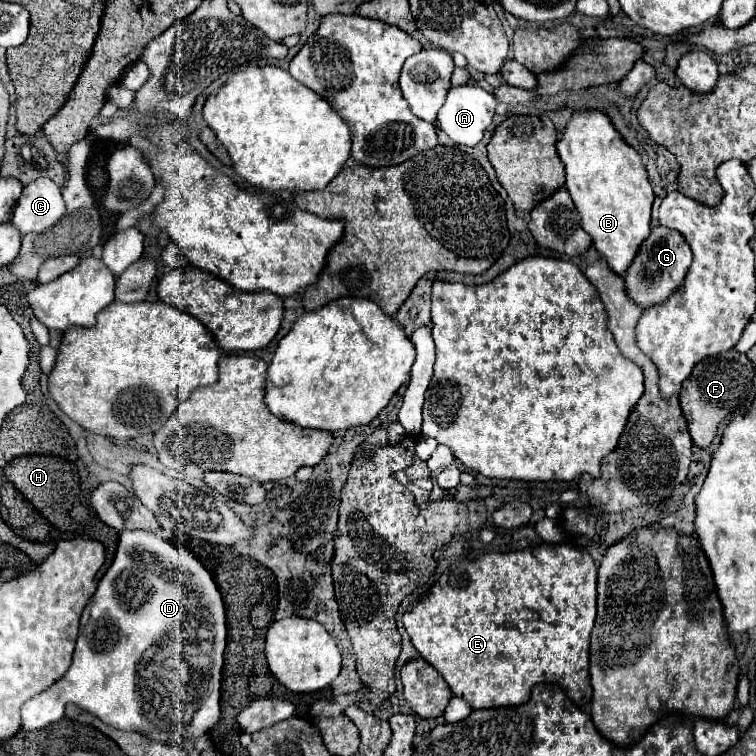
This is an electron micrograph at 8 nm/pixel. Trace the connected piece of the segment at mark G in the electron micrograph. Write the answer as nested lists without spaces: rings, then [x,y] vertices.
[[[654,227],[624,273],[626,295],[630,295],[630,299],[634,299],[634,303],[638,303],[640,309],[664,303],[666,297],[670,297],[674,291],[678,291],[678,287],[682,287],[690,263],[692,263],[692,249],[686,243],[686,239],[678,231]]]

